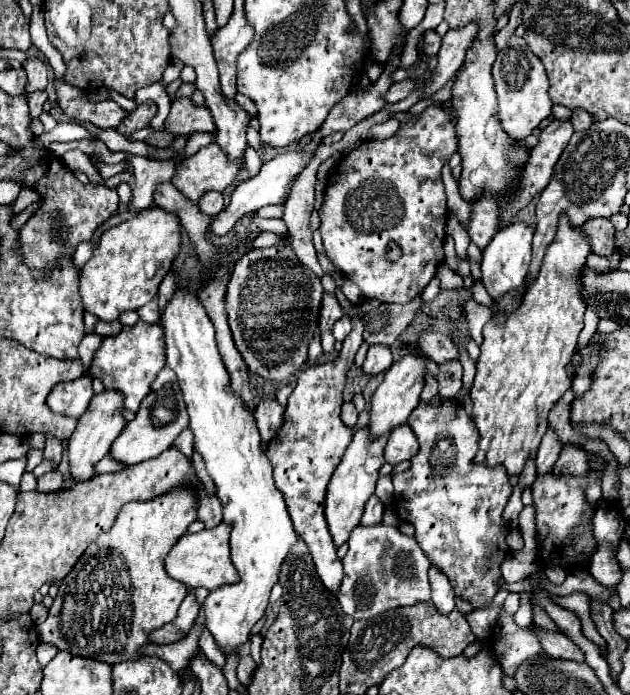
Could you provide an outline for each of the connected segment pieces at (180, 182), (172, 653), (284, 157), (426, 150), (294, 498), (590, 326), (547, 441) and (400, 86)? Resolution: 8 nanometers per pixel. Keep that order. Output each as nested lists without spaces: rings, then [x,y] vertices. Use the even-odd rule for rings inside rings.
[[[212,143],[192,157],[182,159],[172,183],[184,197],[196,203],[204,191],[224,191],[234,183],[240,169],[242,159],[230,159],[216,143]]]
[[[203,607],[200,608],[198,618],[194,623],[194,627],[190,629],[190,633],[186,635],[186,639],[178,641],[178,643],[172,643],[172,645],[154,645],[154,643],[148,643],[140,649],[142,655],[156,655],[160,659],[164,659],[166,663],[170,663],[170,667],[178,673],[180,669],[184,669],[188,665],[188,659],[190,655],[194,655],[198,651],[198,637],[202,633],[202,629],[205,625],[205,614]]]
[[[298,149],[298,151],[280,153],[280,155],[276,155],[274,159],[270,159],[268,163],[264,163],[258,175],[254,175],[252,179],[242,181],[242,183],[234,189],[230,205],[228,205],[218,217],[212,219],[212,223],[210,223],[210,231],[214,231],[214,235],[226,235],[242,215],[246,215],[246,213],[254,213],[254,211],[258,211],[258,209],[264,207],[264,205],[282,203],[284,197],[286,197],[286,193],[288,193],[288,187],[290,187],[292,181],[306,169],[306,165],[314,159],[314,155],[316,155],[316,149],[314,149],[314,151]]]
[[[440,103],[428,105],[412,121],[400,123],[400,129],[388,139],[366,139],[350,151],[336,167],[334,177],[326,187],[326,197],[320,207],[320,231],[328,259],[354,281],[364,299],[378,299],[384,303],[408,303],[434,277],[444,259],[444,227],[446,227],[446,193],[442,183],[442,167],[456,153],[456,135],[448,111]],[[394,241],[402,247],[398,261],[388,261],[386,247]]]
[[[350,315],[354,323],[350,335],[344,339],[344,347],[340,351],[340,359],[330,367],[308,367],[298,373],[296,389],[288,399],[288,407],[284,413],[284,425],[278,435],[268,443],[266,455],[274,467],[276,489],[284,495],[288,513],[292,517],[294,529],[298,537],[308,545],[312,559],[316,563],[316,571],[322,583],[336,593],[342,581],[342,561],[336,555],[336,545],[328,531],[328,523],[324,519],[324,495],[330,475],[340,463],[346,447],[352,441],[352,429],[346,427],[340,419],[342,405],[342,389],[346,381],[346,371],[354,361],[354,355],[362,343],[362,315]]]
[[[588,307],[586,309],[586,313],[584,313],[584,331],[580,333],[580,339],[578,339],[578,345],[586,345],[588,343],[588,339],[594,335],[594,331],[596,331],[596,325],[598,325],[598,321],[600,321],[600,315],[592,309],[592,307]]]
[[[548,427],[546,435],[542,437],[542,443],[538,447],[538,453],[536,453],[536,469],[540,475],[546,471],[552,471],[552,465],[556,463],[560,451],[562,451],[560,437],[554,427]]]
[[[404,79],[400,83],[394,83],[386,93],[386,101],[388,103],[396,103],[400,99],[406,99],[416,89],[416,85],[418,85],[416,79]]]

